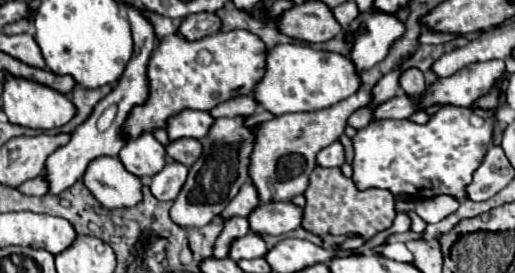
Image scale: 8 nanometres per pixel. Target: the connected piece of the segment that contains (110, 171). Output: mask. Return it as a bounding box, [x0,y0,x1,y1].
[82,158,142,208]

